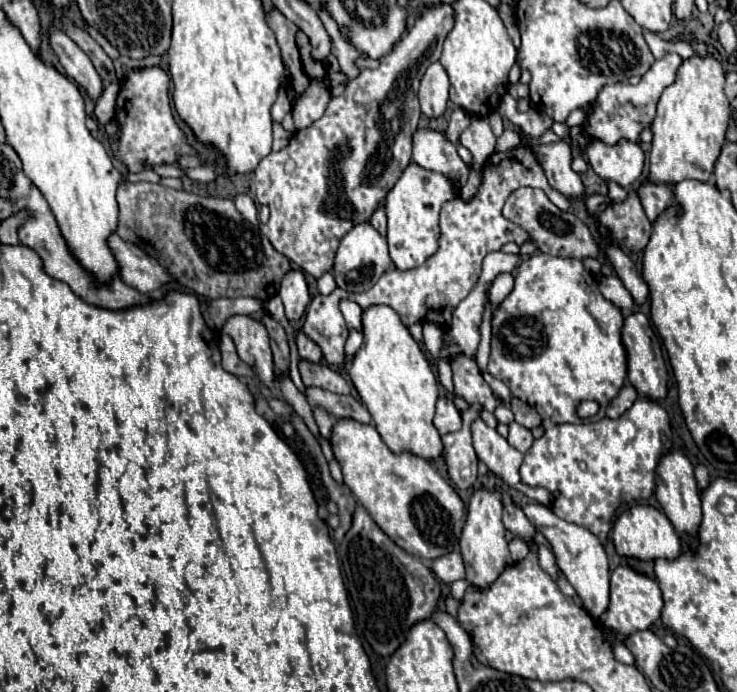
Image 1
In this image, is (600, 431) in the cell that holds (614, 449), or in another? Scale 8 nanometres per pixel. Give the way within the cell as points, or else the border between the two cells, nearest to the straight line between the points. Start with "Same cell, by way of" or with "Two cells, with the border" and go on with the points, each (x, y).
Same cell, by way of (609, 436)

